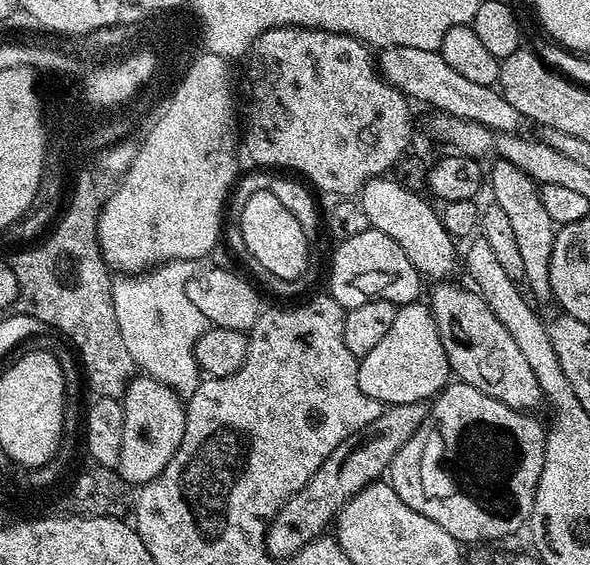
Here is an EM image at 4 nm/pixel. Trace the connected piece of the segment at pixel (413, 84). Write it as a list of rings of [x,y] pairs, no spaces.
[[[385,47],[378,52],[377,66],[386,83],[393,85],[410,100],[427,103],[444,114],[468,119],[502,133],[518,132],[519,125],[523,123],[522,116],[495,87],[467,80],[463,74],[457,73],[457,69],[453,69],[453,65],[449,65],[449,61],[445,61],[439,50]]]

